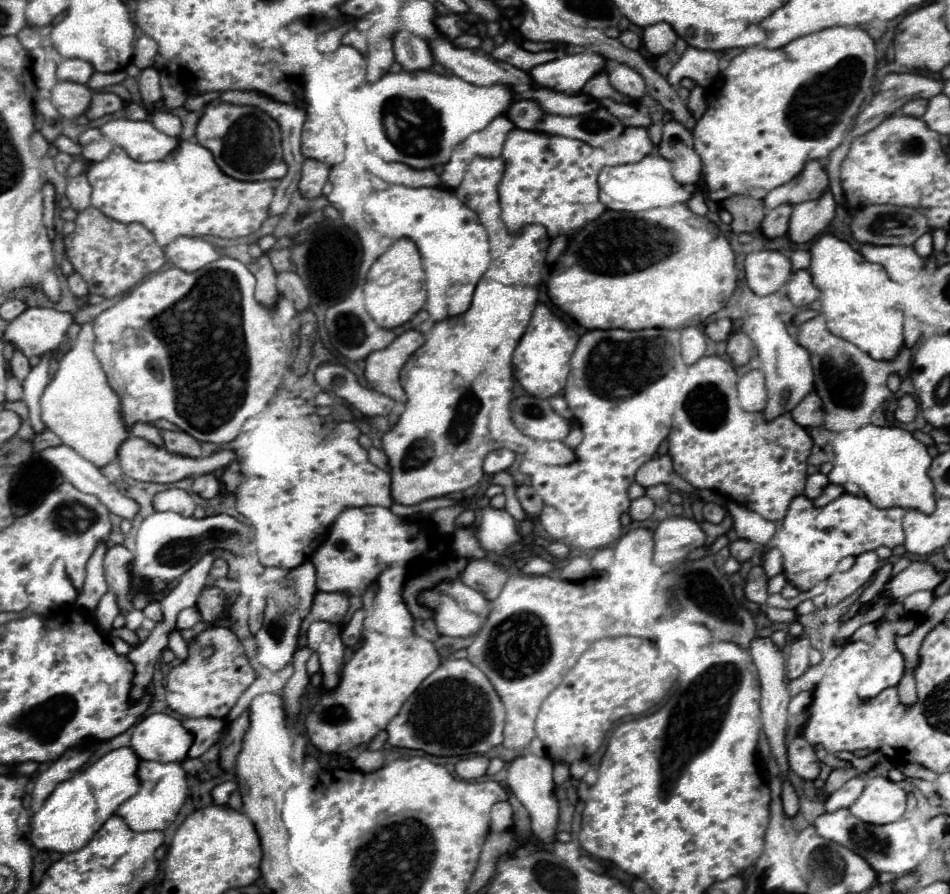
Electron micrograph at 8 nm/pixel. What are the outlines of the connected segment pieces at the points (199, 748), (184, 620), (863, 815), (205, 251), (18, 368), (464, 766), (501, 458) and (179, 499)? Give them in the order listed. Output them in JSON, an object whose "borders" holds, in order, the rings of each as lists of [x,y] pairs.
{"borders":[[[[204,716],[204,718],[186,718],[186,720],[182,720],[182,724],[196,736],[196,740],[188,752],[188,758],[198,758],[222,738],[226,720]]],[[[192,606],[192,608],[186,608],[186,610],[180,612],[180,616],[178,616],[178,624],[176,624],[176,626],[178,626],[178,630],[186,630],[186,628],[196,626],[200,620],[202,620],[202,616],[200,616],[198,608]]],[[[874,776],[868,780],[862,796],[848,810],[868,824],[888,824],[904,814],[906,792],[898,782]]],[[[180,236],[180,238],[172,240],[164,248],[164,254],[172,266],[176,266],[184,272],[196,272],[204,264],[218,260],[222,256],[220,250],[216,250],[210,242],[206,242],[202,238],[192,238],[192,236]]],[[[16,350],[16,352],[14,352],[14,356],[12,356],[10,364],[12,364],[12,372],[14,372],[14,376],[16,376],[16,378],[20,378],[20,380],[24,380],[24,378],[26,378],[26,374],[30,372],[30,362],[28,362],[28,358],[26,358],[20,350]]],[[[472,756],[472,758],[464,758],[456,764],[456,774],[464,780],[476,780],[480,776],[486,774],[490,760],[486,756]]],[[[496,450],[496,452],[490,452],[484,460],[484,472],[494,476],[496,472],[502,472],[502,470],[508,470],[516,460],[516,454],[512,450]]],[[[172,488],[166,492],[156,494],[154,498],[154,508],[156,510],[172,510],[172,512],[180,512],[182,516],[192,516],[196,502],[192,500],[192,496],[180,488]]]]}

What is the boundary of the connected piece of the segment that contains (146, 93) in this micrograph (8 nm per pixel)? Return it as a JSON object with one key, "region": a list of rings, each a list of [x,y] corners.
{"region":[[[146,68],[140,74],[140,96],[142,96],[142,102],[146,104],[146,110],[148,112],[152,112],[154,110],[154,104],[162,98],[158,72],[154,68]]]}

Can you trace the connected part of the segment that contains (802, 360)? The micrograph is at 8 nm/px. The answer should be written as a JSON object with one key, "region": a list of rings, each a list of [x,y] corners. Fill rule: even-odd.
{"region":[[[752,320],[746,332],[756,346],[756,356],[752,358],[754,366],[762,370],[766,378],[768,406],[764,410],[764,418],[772,420],[784,412],[790,412],[814,388],[814,372],[812,372],[810,354],[804,346],[800,346],[790,336],[782,320]]]}

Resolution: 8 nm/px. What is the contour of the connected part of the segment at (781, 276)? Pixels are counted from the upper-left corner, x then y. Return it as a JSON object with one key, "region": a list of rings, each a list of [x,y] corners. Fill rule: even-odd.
{"region":[[[760,250],[746,256],[744,272],[752,292],[758,296],[768,296],[790,280],[792,264],[790,258],[778,250]]]}

